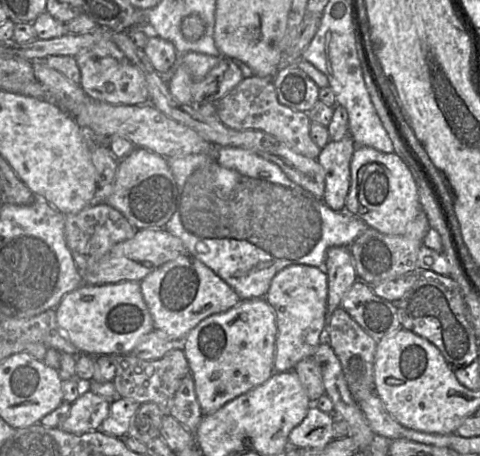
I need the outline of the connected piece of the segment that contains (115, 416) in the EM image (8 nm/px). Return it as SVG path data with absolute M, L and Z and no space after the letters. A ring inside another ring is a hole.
M117 398L112 401L107 417L103 420L100 430L116 438L124 438L130 427L131 419L140 404L128 398Z

